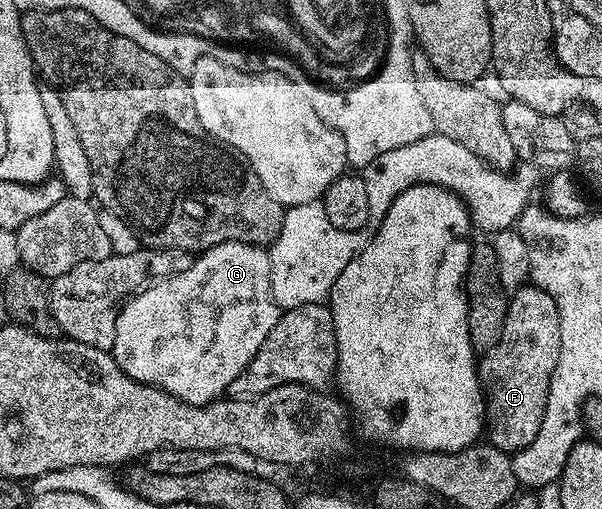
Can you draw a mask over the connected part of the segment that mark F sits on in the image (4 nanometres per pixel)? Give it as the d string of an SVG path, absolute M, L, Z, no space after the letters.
M534 286L516 290L508 299L505 326L497 346L482 353L477 364L485 397L485 436L494 448L514 454L537 438L560 346L559 311L553 297Z

